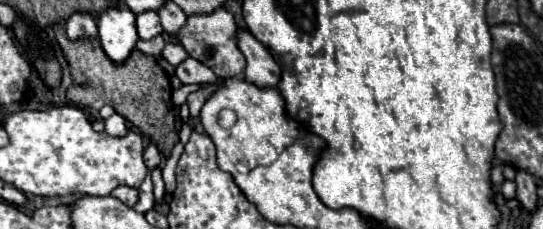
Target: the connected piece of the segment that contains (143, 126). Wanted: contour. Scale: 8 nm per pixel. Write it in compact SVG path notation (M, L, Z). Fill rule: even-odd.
M62 22L54 24L52 28L74 78L74 86L68 88L66 96L74 104L94 110L100 110L104 104L110 104L120 116L124 116L132 126L142 130L144 136L158 144L158 150L168 158L174 144L178 142L176 114L172 104L172 84L168 80L168 74L158 66L156 58L140 50L132 50L132 54L124 62L116 64L104 54L104 50L100 50L100 42L96 42L96 38L70 40Z

